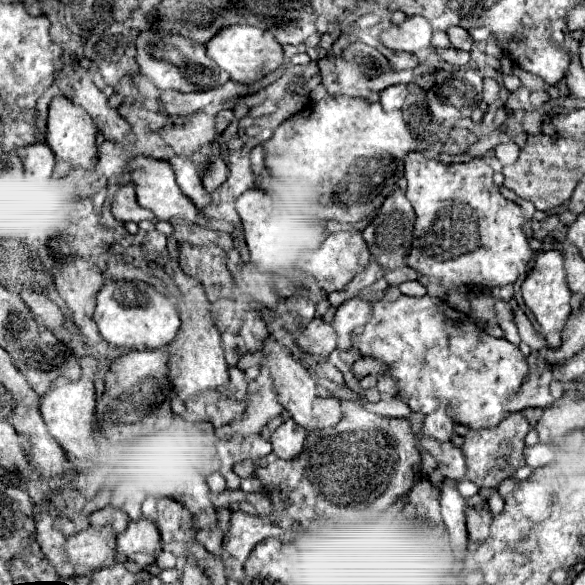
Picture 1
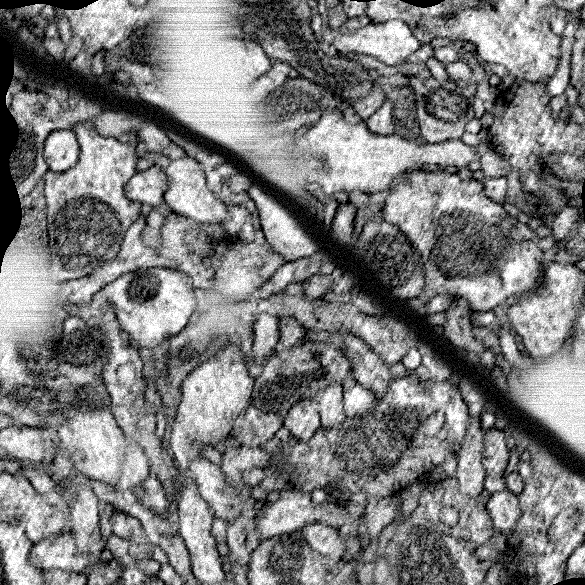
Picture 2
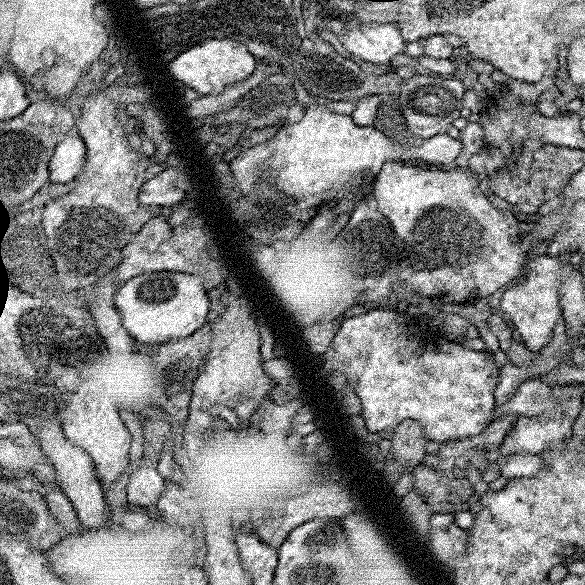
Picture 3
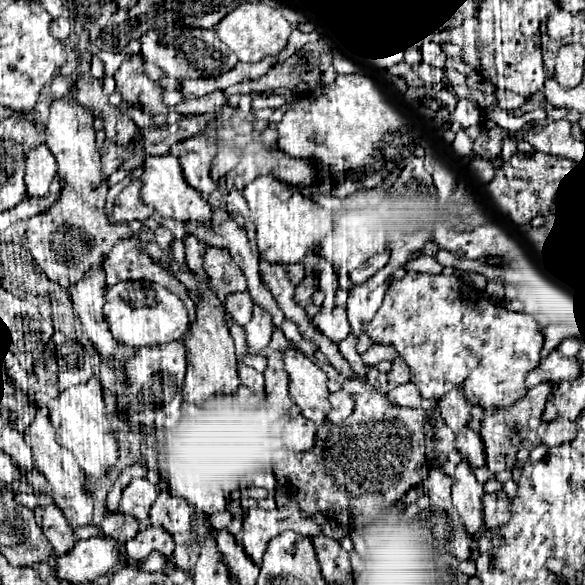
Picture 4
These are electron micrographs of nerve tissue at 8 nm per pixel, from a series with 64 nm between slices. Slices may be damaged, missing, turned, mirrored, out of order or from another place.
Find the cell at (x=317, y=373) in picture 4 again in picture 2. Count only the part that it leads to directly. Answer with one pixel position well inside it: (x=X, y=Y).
(x=331, y=400)

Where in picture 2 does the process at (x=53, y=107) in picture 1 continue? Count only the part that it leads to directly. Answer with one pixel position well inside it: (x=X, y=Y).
(x=89, y=214)

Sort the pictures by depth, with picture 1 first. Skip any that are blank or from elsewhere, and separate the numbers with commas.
1, 4, 3, 2

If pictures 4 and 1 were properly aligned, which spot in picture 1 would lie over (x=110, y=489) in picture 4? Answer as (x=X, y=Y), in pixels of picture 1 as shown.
(x=100, y=486)

